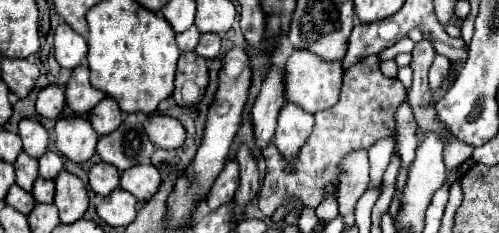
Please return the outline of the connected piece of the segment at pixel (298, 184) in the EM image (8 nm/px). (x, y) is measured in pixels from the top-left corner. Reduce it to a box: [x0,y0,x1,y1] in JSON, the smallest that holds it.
[258,56,406,216]

